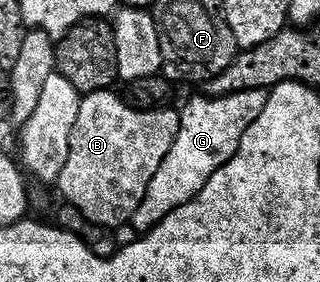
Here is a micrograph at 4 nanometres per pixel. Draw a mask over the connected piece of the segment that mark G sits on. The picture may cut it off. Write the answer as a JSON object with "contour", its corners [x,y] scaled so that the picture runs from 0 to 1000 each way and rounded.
{"contour":[[[791,316],[697,340],[625,337],[597,348],[563,390],[553,493],[503,578],[413,794],[434,826],[491,801],[553,734],[613,699],[641,649],[738,546],[778,450],[803,429],[838,365],[841,323]]]}

